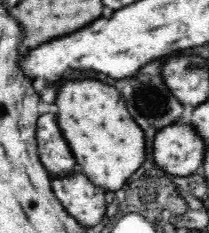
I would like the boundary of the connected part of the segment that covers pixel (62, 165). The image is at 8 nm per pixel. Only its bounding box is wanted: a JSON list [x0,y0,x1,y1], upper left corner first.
[37,114,75,177]

